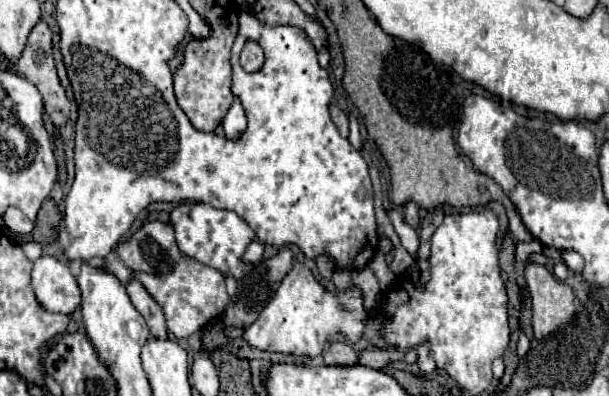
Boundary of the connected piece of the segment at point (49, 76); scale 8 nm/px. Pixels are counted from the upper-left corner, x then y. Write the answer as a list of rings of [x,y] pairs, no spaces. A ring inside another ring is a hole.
[[[40,21],[32,31],[30,31],[30,37],[26,41],[26,47],[22,51],[22,57],[18,59],[16,63],[16,71],[20,75],[24,75],[26,79],[30,79],[30,83],[34,83],[44,99],[44,105],[46,105],[46,111],[52,119],[52,123],[56,127],[62,127],[66,121],[68,121],[68,115],[70,115],[70,103],[66,99],[66,93],[60,85],[60,79],[56,75],[56,67],[54,67],[54,57],[52,57],[52,31],[50,27]]]

